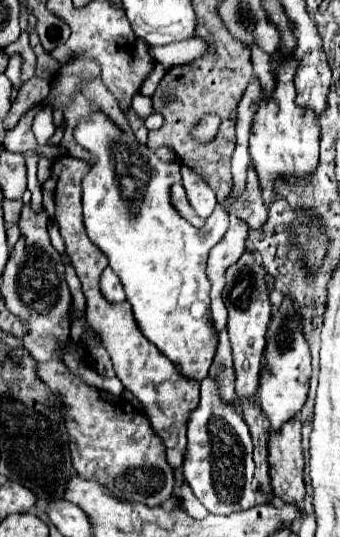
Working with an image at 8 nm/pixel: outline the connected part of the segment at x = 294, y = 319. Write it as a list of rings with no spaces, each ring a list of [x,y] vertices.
[[[283,297],[281,307],[269,321],[267,345],[263,351],[263,367],[259,377],[259,403],[269,419],[269,429],[279,433],[283,423],[295,419],[307,401],[311,379],[311,353],[309,343],[303,335],[301,309],[295,305],[293,297]]]

